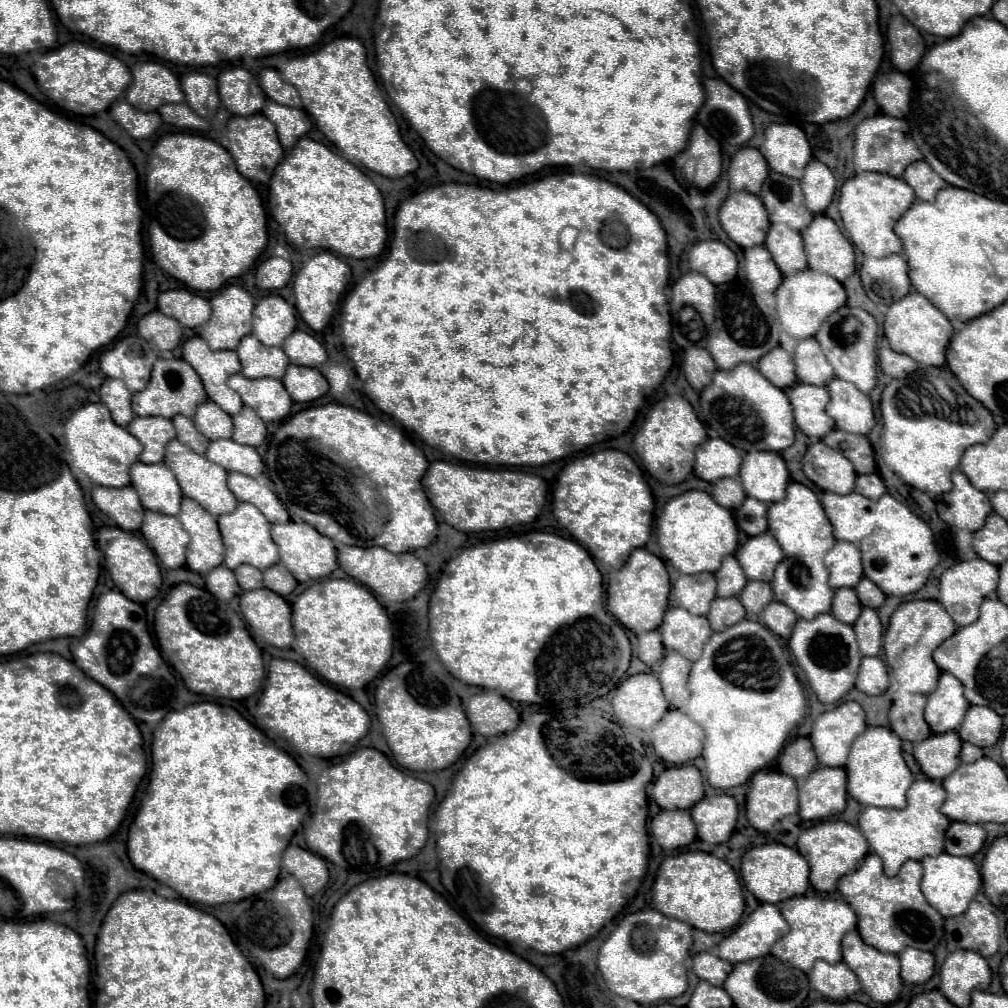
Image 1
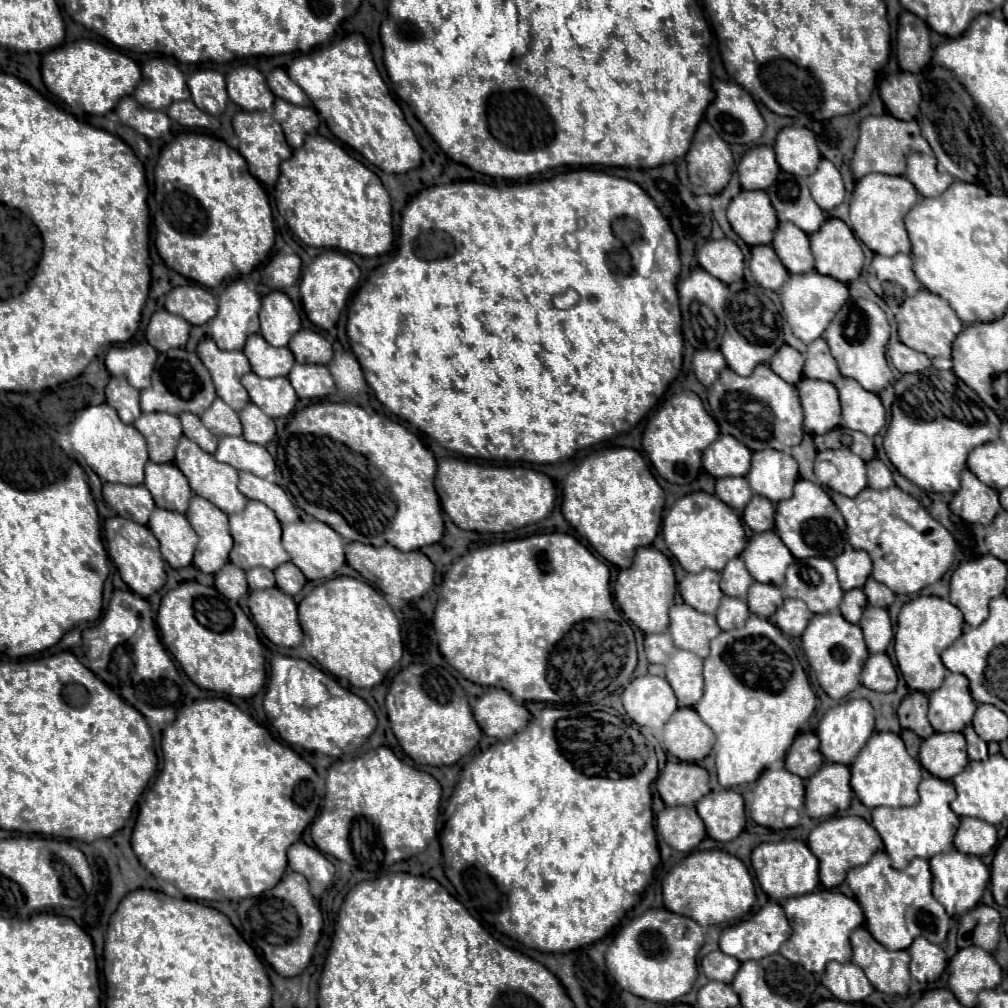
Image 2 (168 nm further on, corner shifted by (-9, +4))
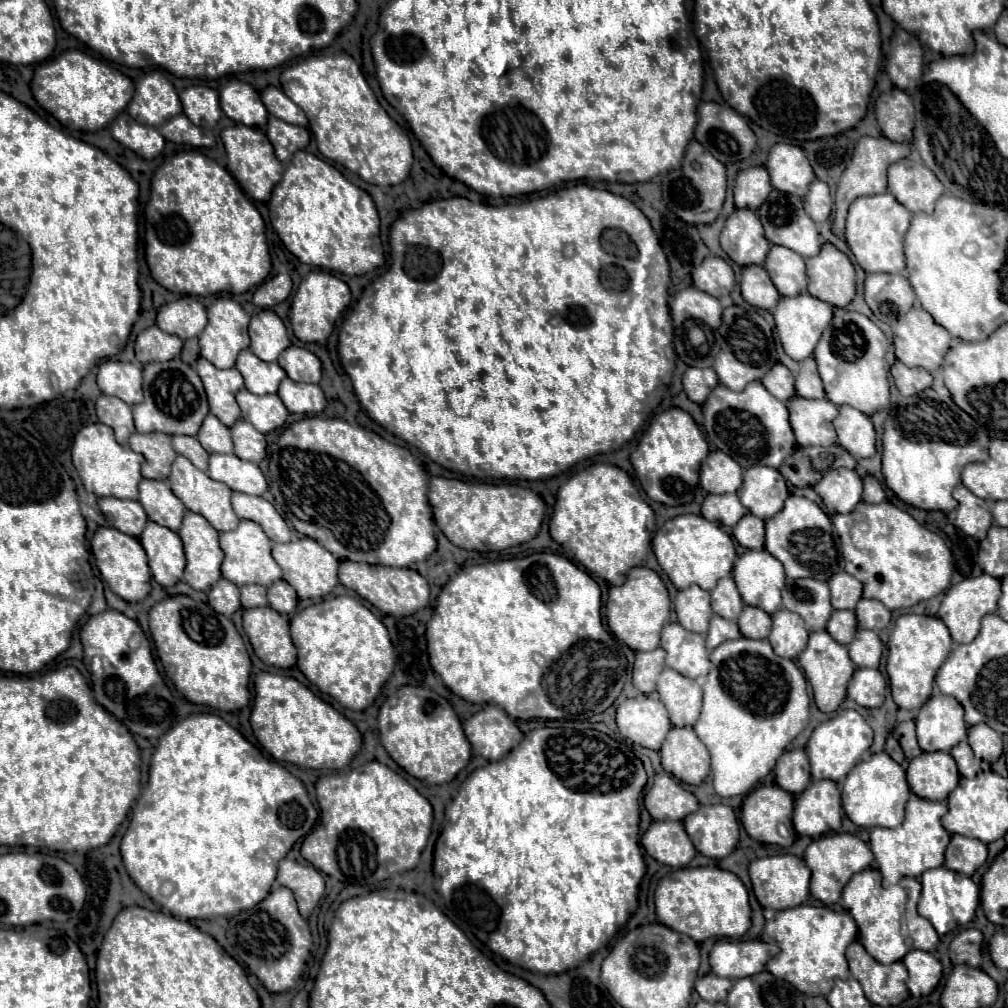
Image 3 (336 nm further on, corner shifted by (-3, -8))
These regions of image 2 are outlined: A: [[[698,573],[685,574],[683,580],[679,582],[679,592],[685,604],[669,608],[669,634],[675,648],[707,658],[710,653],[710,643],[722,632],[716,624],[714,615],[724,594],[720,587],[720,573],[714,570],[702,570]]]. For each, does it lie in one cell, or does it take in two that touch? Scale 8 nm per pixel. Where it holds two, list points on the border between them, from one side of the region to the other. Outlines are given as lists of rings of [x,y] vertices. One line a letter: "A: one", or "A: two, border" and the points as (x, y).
A: two, border (685, 604), (697, 611), (713, 615)

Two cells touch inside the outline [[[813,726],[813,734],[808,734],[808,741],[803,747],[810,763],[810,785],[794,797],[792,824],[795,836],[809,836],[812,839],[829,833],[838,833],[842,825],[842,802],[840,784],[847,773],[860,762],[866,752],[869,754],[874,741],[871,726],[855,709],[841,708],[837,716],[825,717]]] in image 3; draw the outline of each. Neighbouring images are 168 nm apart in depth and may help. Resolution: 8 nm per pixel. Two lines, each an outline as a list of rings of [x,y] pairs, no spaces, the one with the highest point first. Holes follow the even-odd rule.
[[[841,708],[837,716],[825,718],[828,720],[823,722],[821,719],[811,728],[813,734],[808,734],[808,741],[803,749],[810,763],[812,781],[834,780],[835,783],[841,784],[847,773],[865,756],[863,752],[866,752],[866,755],[869,754],[874,733],[871,726],[855,709]]]
[[[834,780],[812,781],[807,789],[794,797],[792,824],[795,836],[814,839],[838,833],[842,817],[840,784]]]

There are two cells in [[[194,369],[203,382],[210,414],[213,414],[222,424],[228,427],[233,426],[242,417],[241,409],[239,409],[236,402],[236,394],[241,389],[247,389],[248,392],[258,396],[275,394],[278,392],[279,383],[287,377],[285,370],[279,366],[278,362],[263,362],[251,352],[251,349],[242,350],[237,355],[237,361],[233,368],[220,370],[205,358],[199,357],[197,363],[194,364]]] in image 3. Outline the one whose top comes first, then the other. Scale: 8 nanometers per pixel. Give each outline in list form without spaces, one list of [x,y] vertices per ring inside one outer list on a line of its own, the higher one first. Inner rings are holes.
[[[251,349],[242,350],[237,355],[235,367],[244,378],[244,389],[248,392],[264,396],[278,392],[279,383],[287,374],[278,362],[263,362]]]
[[[199,357],[194,369],[203,382],[210,414],[225,426],[233,426],[242,417],[236,402],[236,394],[244,389],[244,378],[239,370],[234,367],[220,370],[203,357]]]

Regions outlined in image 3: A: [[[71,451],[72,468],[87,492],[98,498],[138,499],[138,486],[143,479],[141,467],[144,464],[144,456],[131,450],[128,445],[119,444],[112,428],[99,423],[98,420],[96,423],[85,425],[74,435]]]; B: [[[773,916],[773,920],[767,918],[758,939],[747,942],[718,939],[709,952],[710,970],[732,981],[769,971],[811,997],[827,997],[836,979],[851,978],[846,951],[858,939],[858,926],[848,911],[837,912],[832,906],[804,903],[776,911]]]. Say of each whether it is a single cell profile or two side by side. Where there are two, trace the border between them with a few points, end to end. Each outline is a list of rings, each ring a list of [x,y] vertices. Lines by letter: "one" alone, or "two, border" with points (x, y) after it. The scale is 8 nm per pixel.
A: one
B: two, border (758, 939), (773, 943), (778, 948), (778, 951), (765, 964), (766, 970)

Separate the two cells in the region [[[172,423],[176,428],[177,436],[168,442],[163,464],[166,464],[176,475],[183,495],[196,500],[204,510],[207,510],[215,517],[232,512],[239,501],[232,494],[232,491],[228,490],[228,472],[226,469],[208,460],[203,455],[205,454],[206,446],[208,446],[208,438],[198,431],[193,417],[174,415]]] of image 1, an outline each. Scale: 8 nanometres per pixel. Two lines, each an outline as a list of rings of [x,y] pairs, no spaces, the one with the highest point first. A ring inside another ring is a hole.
[[[174,415],[172,423],[176,428],[177,440],[180,440],[182,444],[186,444],[186,446],[189,446],[189,448],[192,448],[198,454],[205,454],[206,446],[208,446],[208,438],[198,431],[193,417]]]
[[[173,438],[168,442],[163,464],[166,464],[176,475],[183,495],[192,498],[192,500],[196,500],[204,510],[207,510],[213,516],[218,517],[228,514],[232,512],[239,503],[236,496],[232,494],[232,491],[228,490],[228,472],[226,469],[208,460],[206,456],[194,452],[189,446],[182,444],[180,440]]]

